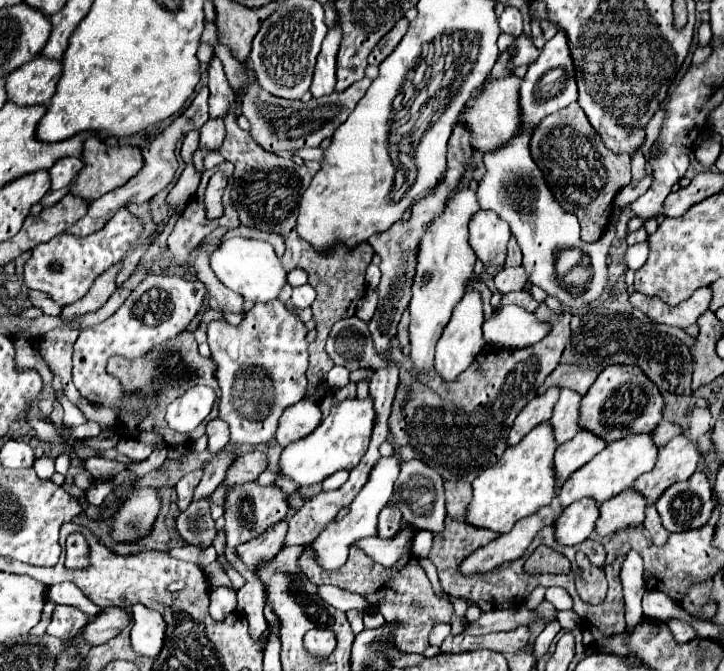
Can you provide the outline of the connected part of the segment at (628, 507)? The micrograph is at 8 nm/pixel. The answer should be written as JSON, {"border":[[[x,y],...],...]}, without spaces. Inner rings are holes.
{"border":[[[626,489],[612,497],[612,501],[604,501],[600,505],[600,519],[596,521],[596,531],[600,535],[610,535],[620,529],[638,527],[644,521],[646,497],[636,489]]]}

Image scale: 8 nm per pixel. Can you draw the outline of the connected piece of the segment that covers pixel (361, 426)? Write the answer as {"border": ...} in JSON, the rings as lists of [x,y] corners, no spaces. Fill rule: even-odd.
{"border":[[[344,399],[336,403],[330,411],[330,415],[314,429],[310,435],[290,443],[282,449],[280,455],[280,471],[288,479],[292,479],[298,485],[314,485],[322,483],[326,477],[340,469],[352,469],[358,465],[362,455],[368,449],[368,437],[372,433],[372,421],[374,421],[374,409],[372,399]]]}

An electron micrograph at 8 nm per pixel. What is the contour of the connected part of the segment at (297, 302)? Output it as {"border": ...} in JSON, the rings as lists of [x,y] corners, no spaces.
{"border":[[[300,285],[300,287],[294,287],[294,293],[292,293],[292,303],[296,309],[304,309],[304,307],[310,307],[310,303],[314,301],[316,293],[312,289],[312,285]]]}

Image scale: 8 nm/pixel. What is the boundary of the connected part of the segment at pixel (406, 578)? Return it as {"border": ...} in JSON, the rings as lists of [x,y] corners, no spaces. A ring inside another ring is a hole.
{"border":[[[352,545],[346,563],[336,571],[324,571],[316,563],[312,547],[304,549],[300,557],[300,565],[304,565],[306,577],[312,579],[316,585],[336,585],[340,589],[360,593],[368,601],[380,601],[378,611],[382,613],[388,623],[398,623],[394,631],[394,644],[404,653],[422,653],[429,646],[429,634],[435,621],[449,623],[454,608],[452,604],[436,595],[430,579],[424,569],[420,567],[418,559],[412,555],[404,555],[392,569],[384,569],[382,565],[374,563],[360,547]]]}

